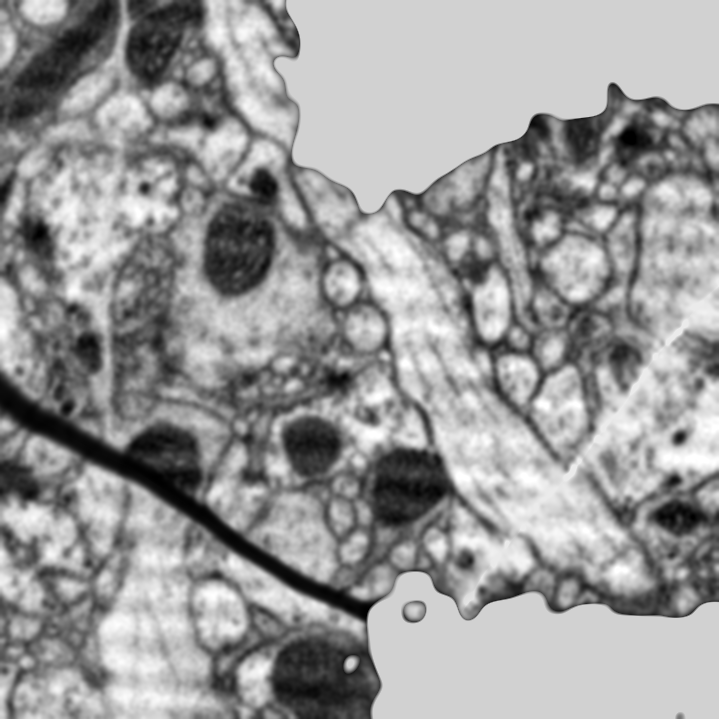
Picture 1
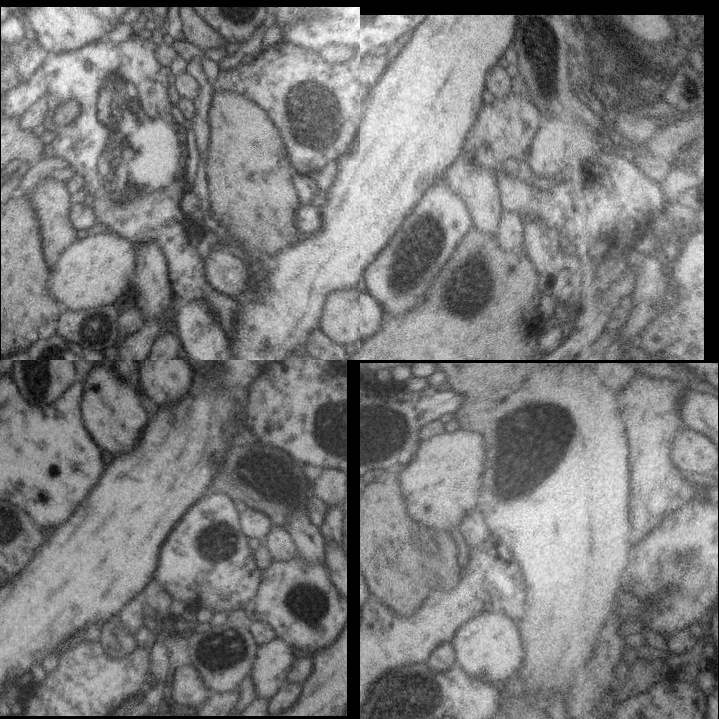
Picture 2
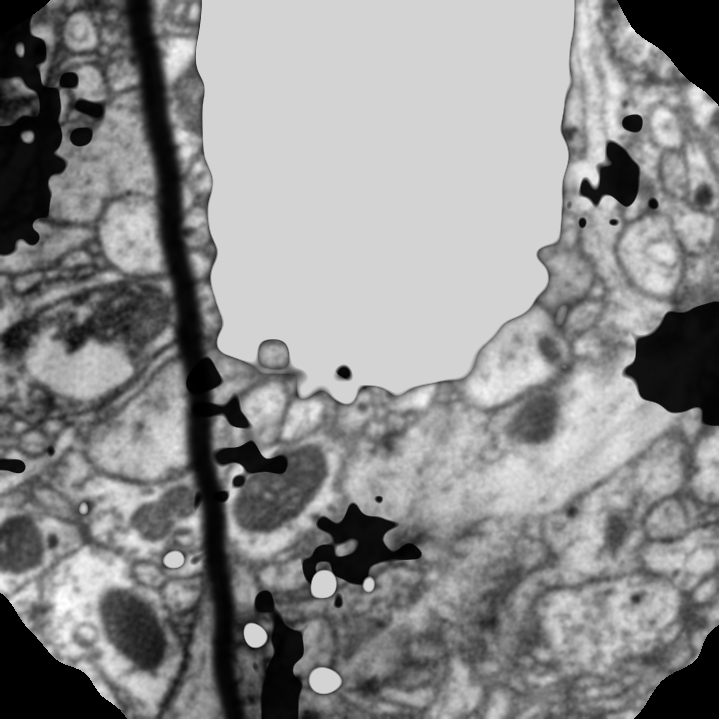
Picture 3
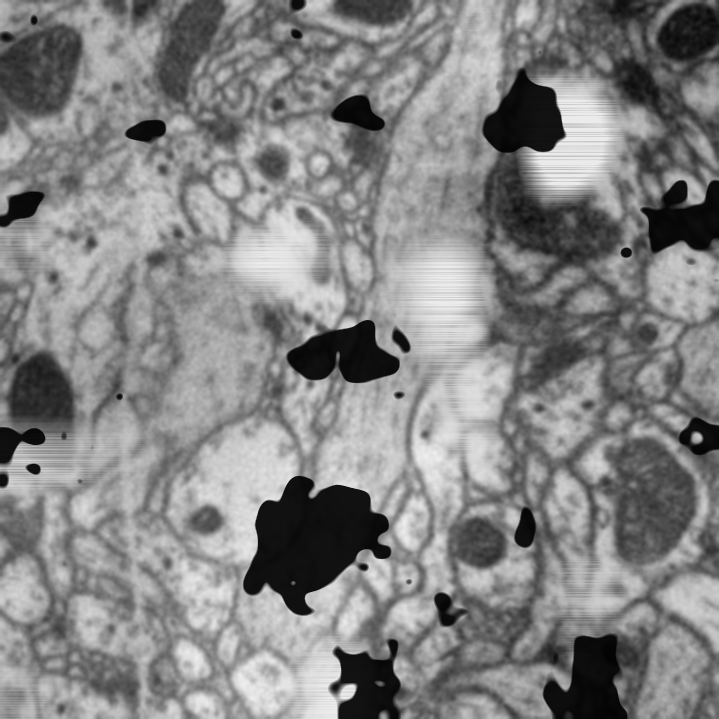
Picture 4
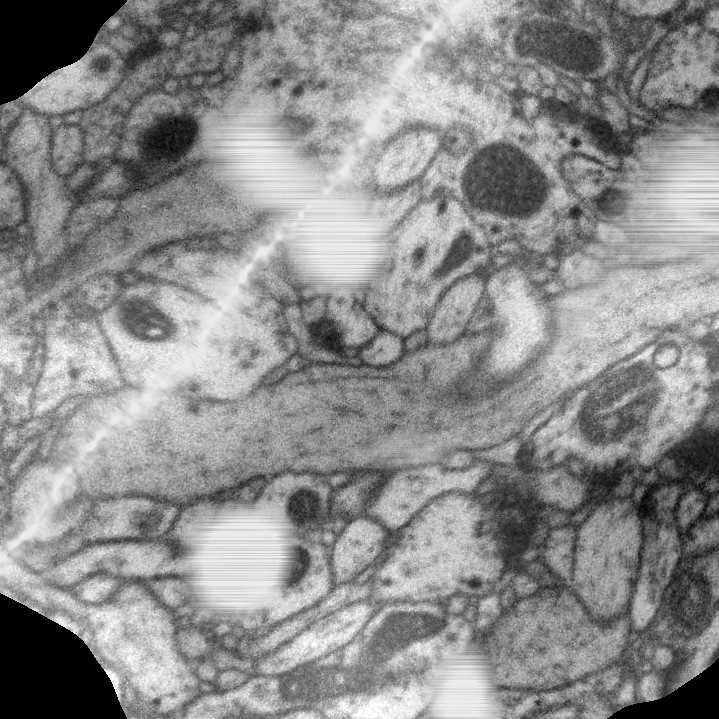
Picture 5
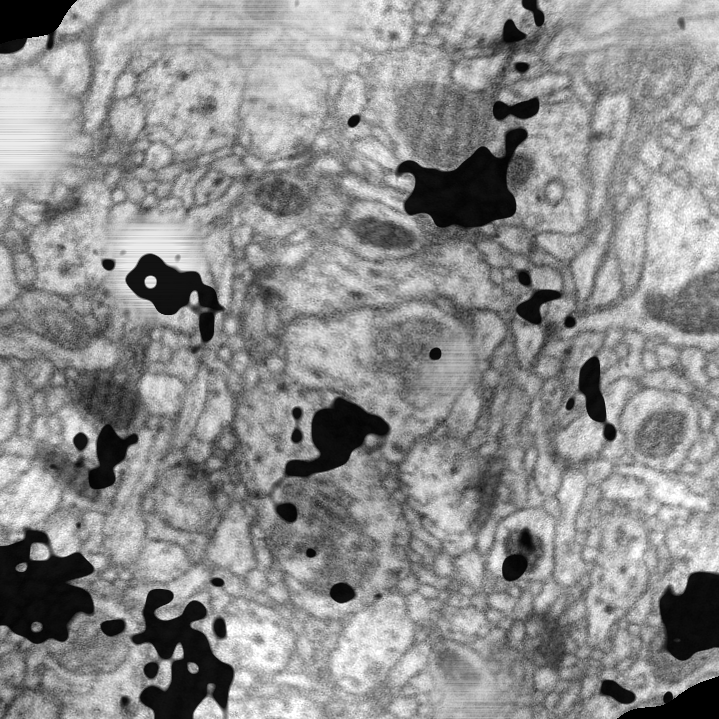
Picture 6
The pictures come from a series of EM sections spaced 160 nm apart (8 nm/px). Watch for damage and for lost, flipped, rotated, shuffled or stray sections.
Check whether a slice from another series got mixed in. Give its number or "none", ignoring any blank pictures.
6

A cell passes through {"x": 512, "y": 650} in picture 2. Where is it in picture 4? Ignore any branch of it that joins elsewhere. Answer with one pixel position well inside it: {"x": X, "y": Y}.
{"x": 270, "y": 687}

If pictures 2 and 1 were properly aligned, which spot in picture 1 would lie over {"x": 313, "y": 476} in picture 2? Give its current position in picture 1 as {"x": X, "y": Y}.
{"x": 371, "y": 495}

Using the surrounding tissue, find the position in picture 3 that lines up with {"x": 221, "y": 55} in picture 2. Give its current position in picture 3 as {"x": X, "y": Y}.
{"x": 51, "y": 490}

